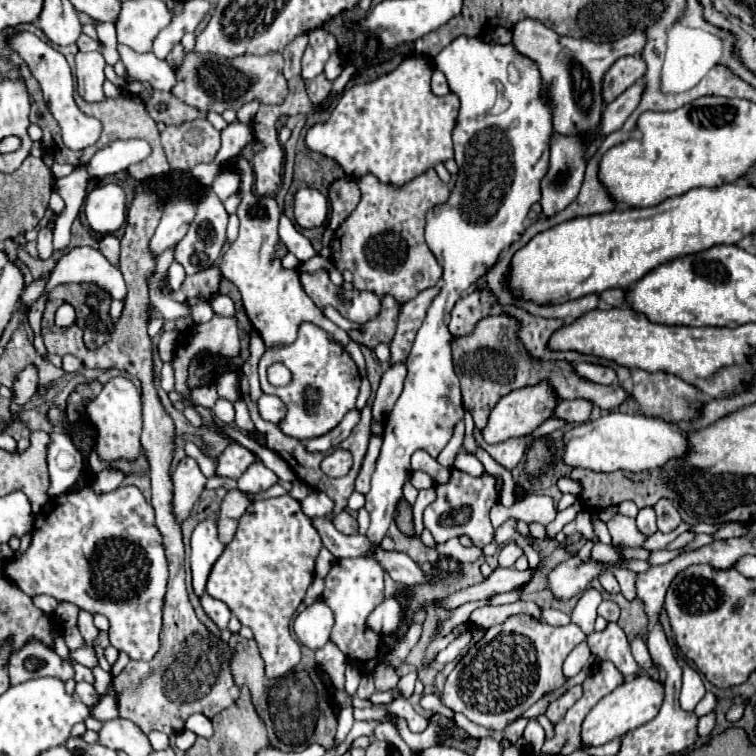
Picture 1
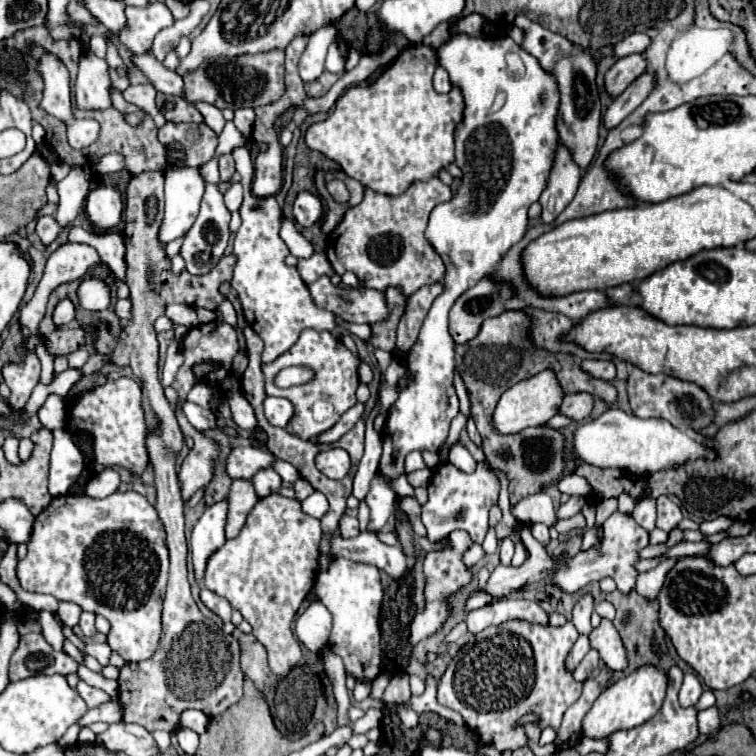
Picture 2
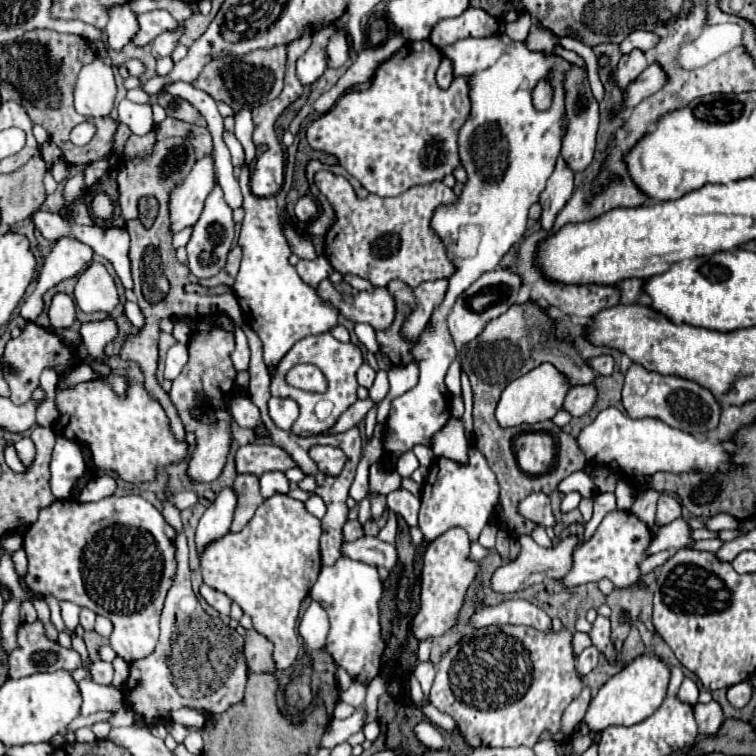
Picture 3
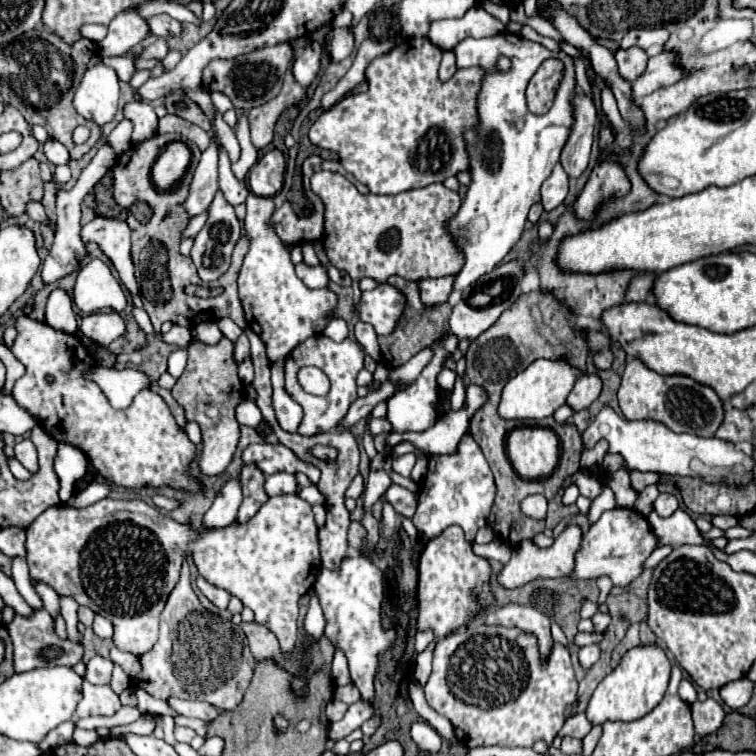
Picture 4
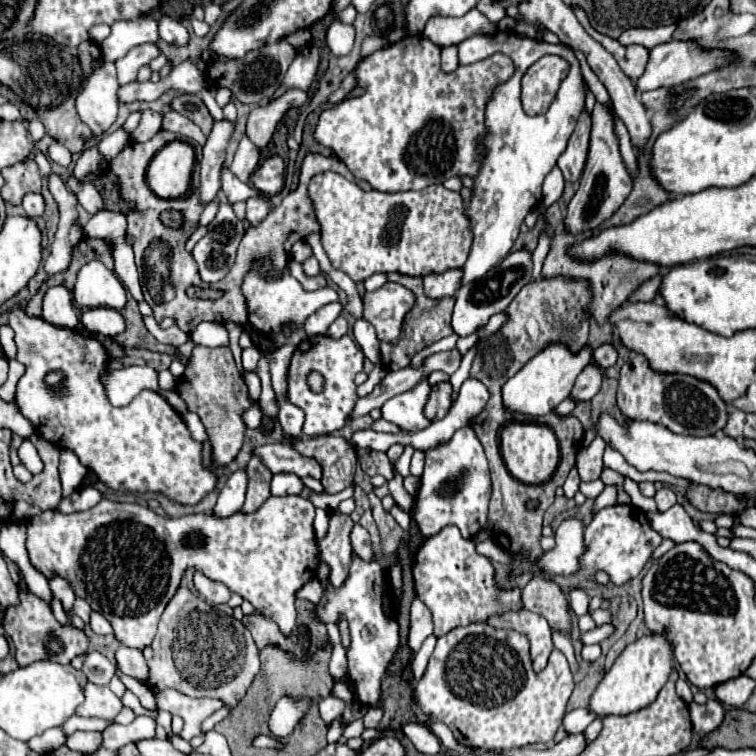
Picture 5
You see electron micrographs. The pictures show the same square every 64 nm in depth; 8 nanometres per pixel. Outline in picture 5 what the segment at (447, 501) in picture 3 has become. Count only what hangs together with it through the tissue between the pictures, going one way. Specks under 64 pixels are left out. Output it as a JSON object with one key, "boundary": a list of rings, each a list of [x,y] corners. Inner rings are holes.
{"boundary":[[[464,426],[456,430],[450,440],[440,442],[436,448],[426,450],[422,486],[416,496],[416,512],[414,512],[414,520],[424,536],[434,536],[444,526],[450,526],[450,524],[458,526],[464,538],[476,536],[480,528],[486,524],[488,500],[490,500],[488,460],[484,456],[484,448],[476,438],[472,426]],[[446,480],[456,480],[458,484],[462,484],[462,488],[450,498],[442,498],[436,494],[438,486]]]}

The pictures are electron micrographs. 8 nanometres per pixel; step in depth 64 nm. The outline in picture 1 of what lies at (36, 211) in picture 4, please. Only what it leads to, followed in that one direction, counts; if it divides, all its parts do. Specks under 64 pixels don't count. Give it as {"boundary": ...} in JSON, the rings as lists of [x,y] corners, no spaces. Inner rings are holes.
{"boundary":[[[42,226],[40,232],[38,232],[38,252],[40,252],[40,258],[50,258],[53,254],[53,234],[52,228],[48,226]]]}

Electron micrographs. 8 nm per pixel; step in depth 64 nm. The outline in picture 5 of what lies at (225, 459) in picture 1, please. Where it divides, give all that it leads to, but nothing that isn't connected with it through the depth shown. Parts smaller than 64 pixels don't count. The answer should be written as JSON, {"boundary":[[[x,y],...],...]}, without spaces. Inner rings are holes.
{"boundary":[[[286,442],[260,446],[254,450],[254,454],[260,456],[274,474],[288,472],[288,474],[296,474],[300,478],[304,478],[304,476],[312,476],[316,480],[322,478],[322,466],[314,458],[302,456],[298,450],[294,450]]]}

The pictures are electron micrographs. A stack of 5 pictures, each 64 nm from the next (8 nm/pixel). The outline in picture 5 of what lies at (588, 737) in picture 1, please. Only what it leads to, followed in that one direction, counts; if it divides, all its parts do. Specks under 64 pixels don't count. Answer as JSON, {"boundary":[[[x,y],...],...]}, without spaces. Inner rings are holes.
{"boundary":[[[654,632],[648,636],[638,638],[636,642],[628,644],[624,652],[616,658],[612,668],[604,674],[598,688],[590,698],[590,710],[598,716],[608,714],[626,714],[650,704],[656,698],[658,690],[666,684],[672,672],[672,642],[668,640],[666,632]]]}

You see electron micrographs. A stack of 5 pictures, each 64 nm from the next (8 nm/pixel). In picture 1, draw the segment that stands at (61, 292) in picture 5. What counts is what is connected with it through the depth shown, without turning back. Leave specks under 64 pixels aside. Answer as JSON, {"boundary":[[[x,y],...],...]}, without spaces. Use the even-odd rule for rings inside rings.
{"boundary":[[[62,304],[58,310],[56,310],[56,326],[62,326],[62,328],[68,328],[74,324],[74,308],[70,304]]]}

